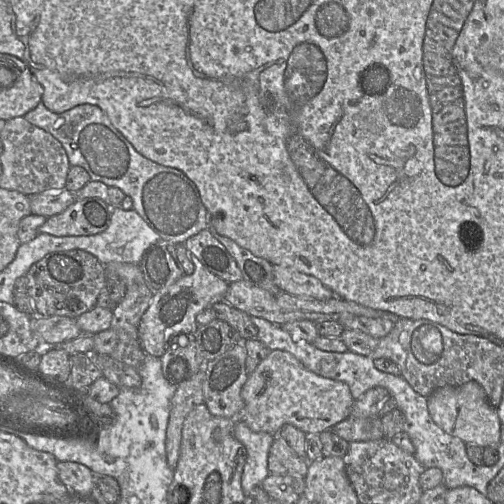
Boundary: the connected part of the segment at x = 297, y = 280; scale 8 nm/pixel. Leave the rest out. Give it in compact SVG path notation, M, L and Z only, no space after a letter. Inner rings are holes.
M272 265L275 283L281 291L298 297L311 297L316 300L329 300L334 293L317 278L294 269Z

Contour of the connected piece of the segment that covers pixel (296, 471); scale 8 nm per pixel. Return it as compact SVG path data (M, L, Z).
M278 434L274 435L268 455L268 470L271 474L300 475L305 478L308 463L306 458L299 457L294 452L285 439Z

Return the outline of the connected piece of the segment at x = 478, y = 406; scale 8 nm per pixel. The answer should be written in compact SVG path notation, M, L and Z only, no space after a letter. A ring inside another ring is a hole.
M477 382L438 388L427 397L427 402L430 417L446 433L458 437L465 444L475 444L482 448L498 447L501 421L496 408L491 406L484 389Z

